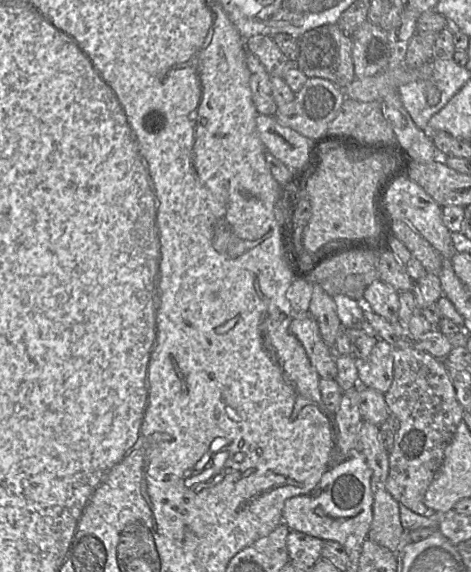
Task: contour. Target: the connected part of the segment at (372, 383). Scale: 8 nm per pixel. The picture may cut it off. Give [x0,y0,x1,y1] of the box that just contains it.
[358,339,393,394]

